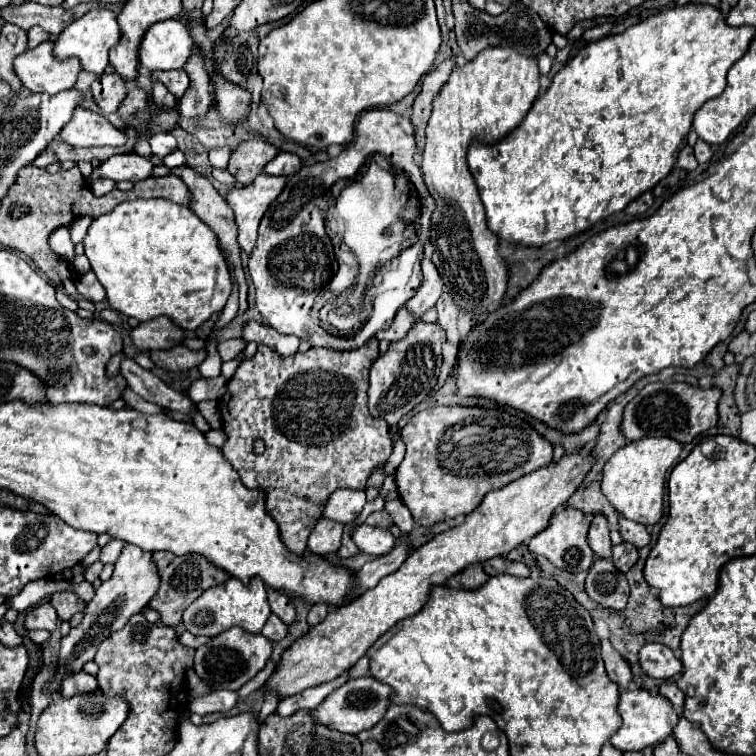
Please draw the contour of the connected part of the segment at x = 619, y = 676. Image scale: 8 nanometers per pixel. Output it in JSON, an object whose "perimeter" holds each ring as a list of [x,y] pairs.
{"perimeter":[[[607,639],[601,641],[601,655],[603,655],[603,661],[605,661],[605,669],[607,669],[609,679],[615,681],[621,691],[625,691],[627,685],[633,681],[629,663],[621,657],[619,651],[613,649],[611,641],[607,641]]]}

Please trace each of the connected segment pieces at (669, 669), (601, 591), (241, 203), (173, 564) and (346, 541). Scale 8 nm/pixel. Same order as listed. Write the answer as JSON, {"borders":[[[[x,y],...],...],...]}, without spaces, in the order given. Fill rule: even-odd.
{"borders":[[[[663,643],[645,645],[641,649],[639,663],[649,677],[657,677],[657,679],[671,679],[673,675],[679,675],[683,669],[675,653],[669,647],[665,647]]],[[[595,559],[585,581],[587,595],[607,609],[621,611],[629,599],[629,583],[625,575],[607,559]]],[[[259,173],[257,179],[245,187],[231,187],[227,193],[227,205],[235,213],[237,223],[237,243],[241,251],[251,253],[257,239],[257,227],[267,211],[267,207],[275,201],[275,197],[283,191],[285,177],[271,177]]],[[[157,551],[153,559],[161,575],[161,587],[149,601],[149,607],[157,609],[161,613],[161,623],[169,627],[181,623],[181,613],[185,611],[185,607],[189,607],[203,591],[219,583],[225,583],[229,579],[227,571],[221,571],[221,567],[213,567],[213,563],[203,559],[203,555],[181,555],[179,557],[169,551]]],[[[351,525],[345,529],[345,535],[343,535],[343,545],[341,545],[341,549],[337,551],[337,555],[339,555],[339,557],[353,557],[353,555],[357,555],[357,553],[359,553],[359,549],[355,547],[355,543],[351,541],[349,529],[351,529]]]]}

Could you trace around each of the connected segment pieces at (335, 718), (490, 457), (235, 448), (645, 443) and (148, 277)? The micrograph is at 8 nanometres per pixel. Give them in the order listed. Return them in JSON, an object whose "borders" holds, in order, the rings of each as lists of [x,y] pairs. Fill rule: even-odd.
{"borders":[[[[371,675],[367,677],[359,677],[359,679],[349,679],[343,687],[339,687],[337,691],[333,691],[315,711],[313,717],[319,723],[325,723],[331,729],[343,731],[343,733],[361,733],[365,729],[371,729],[387,711],[387,707],[391,705],[391,695],[393,689],[377,679],[373,679]]],[[[457,405],[429,407],[409,419],[409,423],[401,429],[401,439],[407,451],[401,465],[395,471],[397,493],[413,513],[415,523],[423,527],[431,527],[439,521],[471,513],[481,503],[485,493],[501,489],[535,469],[547,467],[553,457],[553,447],[535,429],[531,429],[521,417],[501,409],[457,407]],[[455,429],[463,429],[463,435],[455,437]]],[[[371,337],[365,345],[361,345],[357,351],[335,351],[335,349],[327,349],[327,347],[311,347],[307,353],[301,353],[297,351],[295,355],[289,355],[289,357],[283,357],[283,355],[277,355],[277,351],[273,351],[271,347],[265,347],[265,345],[259,345],[257,347],[257,353],[251,357],[251,359],[245,359],[241,361],[241,365],[237,367],[235,375],[229,379],[227,383],[227,393],[219,399],[219,409],[223,413],[223,431],[227,435],[227,441],[223,445],[223,455],[225,459],[235,467],[235,471],[239,473],[243,485],[247,485],[249,489],[259,489],[265,493],[265,507],[267,507],[267,515],[273,517],[273,521],[277,523],[279,527],[279,533],[281,533],[281,541],[283,545],[291,551],[291,553],[297,553],[297,555],[303,555],[307,551],[307,537],[309,533],[313,531],[315,523],[319,521],[321,513],[323,513],[323,507],[325,507],[325,501],[327,497],[335,491],[335,489],[365,489],[365,483],[369,479],[369,475],[373,473],[373,469],[377,469],[389,455],[391,455],[391,449],[393,449],[393,443],[389,439],[389,425],[383,421],[383,419],[375,419],[369,415],[369,409],[367,409],[367,389],[369,389],[369,367],[371,363],[377,359],[377,353],[379,353],[379,341],[375,337]],[[255,439],[263,439],[265,441],[265,453],[263,455],[255,455],[253,453],[253,441]]],[[[645,437],[627,443],[603,467],[603,495],[627,519],[641,525],[655,525],[663,515],[663,487],[667,471],[677,463],[679,453],[681,443],[669,437]]],[[[167,199],[125,201],[111,213],[93,219],[83,245],[93,273],[107,291],[109,305],[127,317],[135,317],[137,321],[167,315],[185,331],[195,331],[213,313],[221,311],[229,299],[231,279],[225,259],[217,249],[217,237],[185,205],[177,205]]]]}

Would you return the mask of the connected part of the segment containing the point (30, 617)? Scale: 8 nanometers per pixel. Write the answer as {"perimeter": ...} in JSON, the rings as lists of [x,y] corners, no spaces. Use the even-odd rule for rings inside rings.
{"perimeter":[[[51,603],[37,605],[31,609],[25,617],[25,629],[45,629],[45,631],[55,631],[57,627],[57,613],[53,611]]]}

